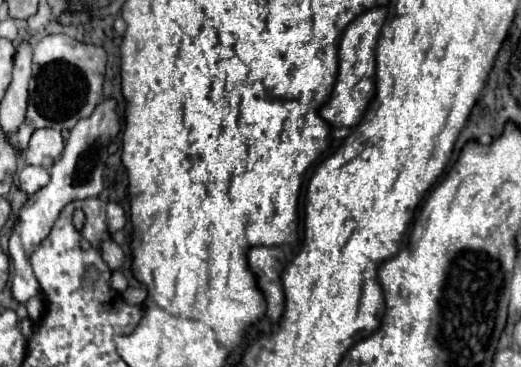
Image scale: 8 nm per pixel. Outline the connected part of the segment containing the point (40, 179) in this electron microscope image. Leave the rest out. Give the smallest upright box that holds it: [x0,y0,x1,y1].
[18,164,50,196]

